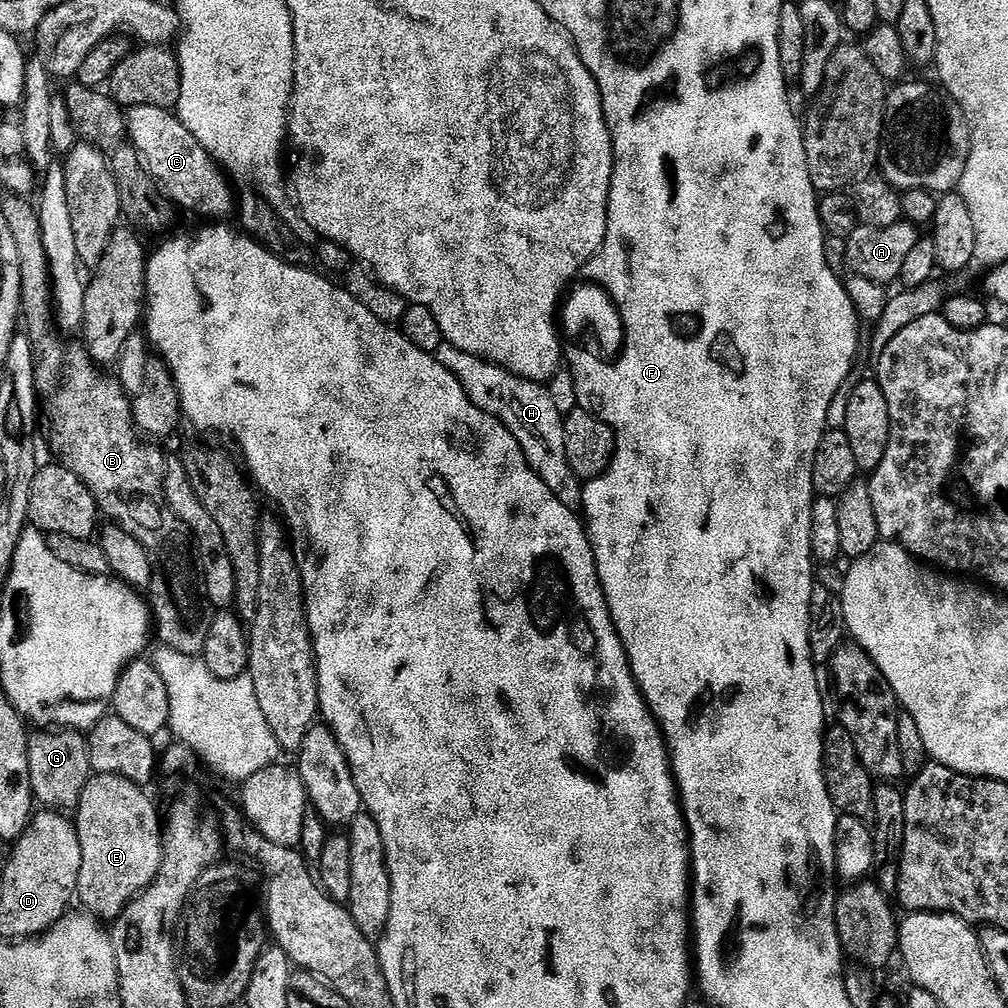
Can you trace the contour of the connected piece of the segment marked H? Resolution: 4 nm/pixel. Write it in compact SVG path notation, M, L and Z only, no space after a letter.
M447 342L434 354L434 360L435 363L446 366L447 372L454 374L458 387L466 390L474 406L498 418L512 431L526 454L528 464L538 474L538 478L550 486L554 498L558 498L558 502L567 508L583 509L584 484L568 461L565 417L554 406L549 389L543 383L523 380L521 376L491 364L488 360L466 354L466 350L458 350L458 346Z

